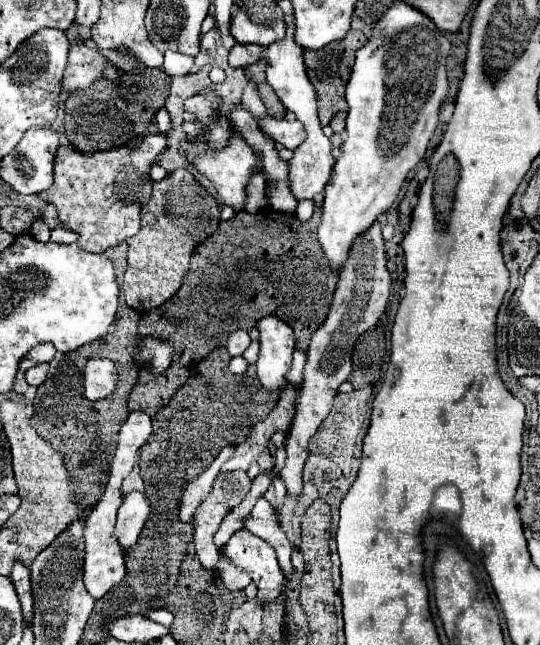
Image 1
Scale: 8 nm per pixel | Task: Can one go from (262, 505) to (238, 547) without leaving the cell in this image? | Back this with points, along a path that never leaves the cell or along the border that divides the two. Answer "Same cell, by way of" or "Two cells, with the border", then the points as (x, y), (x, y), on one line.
Two cells, with the border (244, 527), (250, 533), (268, 542), (275, 549), (278, 565), (281, 567), (284, 575)

